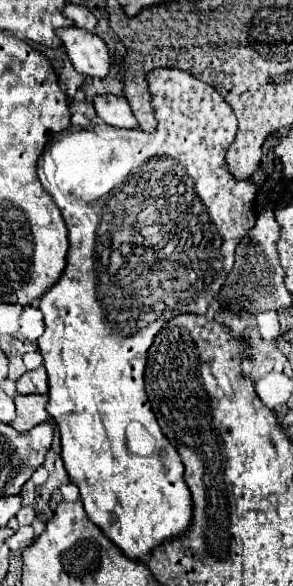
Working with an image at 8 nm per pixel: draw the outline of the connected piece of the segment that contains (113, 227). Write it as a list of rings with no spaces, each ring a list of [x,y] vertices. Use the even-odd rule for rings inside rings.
[[[156,68],[156,70],[150,70],[146,74],[146,82],[148,82],[150,98],[152,98],[150,102],[154,108],[154,116],[158,122],[154,132],[114,128],[114,126],[100,122],[97,126],[80,130],[80,134],[64,132],[48,148],[52,158],[54,158],[54,164],[56,164],[56,184],[62,190],[62,194],[70,202],[78,200],[78,202],[90,202],[90,204],[78,204],[78,202],[70,204],[68,200],[58,202],[58,206],[62,210],[62,218],[68,226],[68,240],[70,240],[70,248],[68,248],[68,256],[66,256],[66,270],[62,272],[62,278],[38,302],[38,308],[42,310],[44,324],[46,324],[46,332],[38,338],[38,350],[44,356],[44,368],[48,372],[48,384],[50,384],[46,410],[56,420],[56,424],[60,428],[62,460],[64,460],[66,472],[70,476],[70,482],[76,484],[80,490],[80,498],[82,498],[82,504],[84,504],[88,518],[96,526],[100,526],[100,530],[132,560],[148,558],[156,546],[168,542],[170,538],[186,534],[188,526],[192,526],[192,496],[190,496],[190,490],[182,478],[184,464],[180,462],[176,448],[162,434],[162,430],[156,422],[156,416],[152,414],[152,408],[148,406],[148,398],[146,398],[146,390],[144,390],[144,366],[148,360],[148,348],[152,346],[154,336],[160,332],[160,328],[164,328],[166,322],[170,322],[172,318],[176,318],[180,314],[200,314],[200,316],[206,314],[208,304],[216,298],[228,272],[232,270],[236,244],[248,234],[248,230],[256,222],[256,210],[254,210],[256,186],[250,180],[236,180],[226,168],[226,152],[236,136],[236,116],[234,116],[232,108],[224,102],[224,98],[212,86],[200,82],[198,78],[190,76],[184,70]],[[100,138],[108,138],[108,146]],[[122,182],[124,182],[124,186],[116,188]]]

